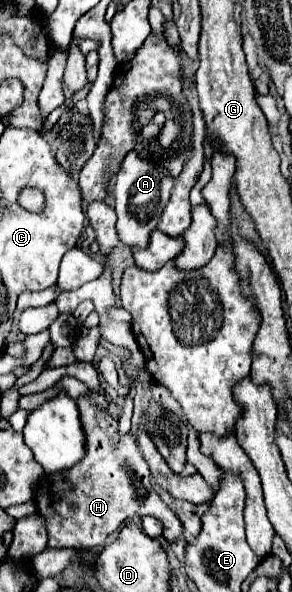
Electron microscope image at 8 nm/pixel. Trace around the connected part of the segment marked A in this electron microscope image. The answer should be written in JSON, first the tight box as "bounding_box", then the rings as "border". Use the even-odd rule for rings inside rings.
{"bounding_box":[113,149,173,247],"border":[[[137,149],[129,151],[117,173],[117,183],[113,189],[115,195],[115,213],[117,213],[117,233],[123,245],[127,247],[145,247],[149,233],[157,227],[157,221],[171,197],[173,177],[155,161],[149,161],[139,155]]]}

